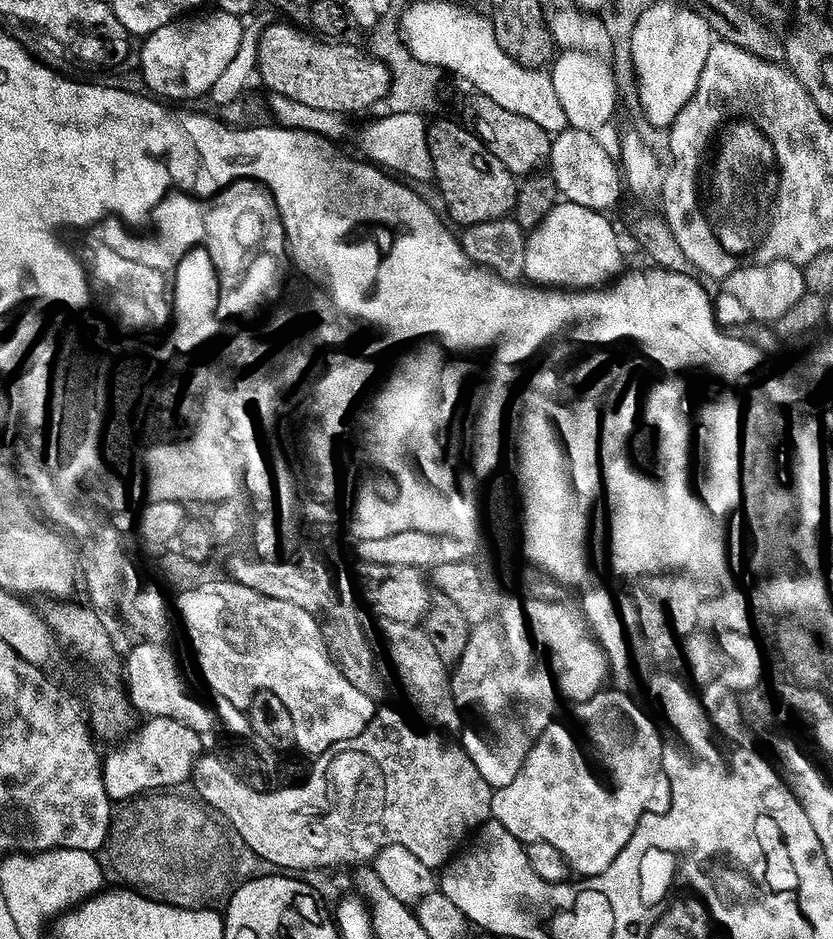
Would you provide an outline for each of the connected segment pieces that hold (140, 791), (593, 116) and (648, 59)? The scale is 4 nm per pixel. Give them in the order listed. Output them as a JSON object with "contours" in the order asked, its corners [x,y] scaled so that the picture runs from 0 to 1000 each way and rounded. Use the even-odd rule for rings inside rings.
{"contours":[[[[184,763],[178,772],[169,777],[168,784],[160,783],[140,801],[134,801],[124,810],[125,836],[130,851],[139,856],[149,856],[174,846],[191,833],[197,841],[206,841],[211,834],[221,835],[232,830],[235,810],[242,804],[240,798],[241,781],[209,765]]],[[[676,54],[664,65],[660,82],[682,125],[683,135],[714,143],[719,136],[736,131],[743,114],[738,79],[733,69],[701,55]]],[[[786,2],[767,20],[761,35],[761,70],[765,72],[765,85],[770,94],[770,109],[774,126],[786,137],[806,137],[814,121],[819,121],[821,114],[831,108],[843,83],[843,75],[848,75],[848,62],[852,62],[857,46],[857,35],[848,19],[843,19],[820,3],[816,4]]]]}

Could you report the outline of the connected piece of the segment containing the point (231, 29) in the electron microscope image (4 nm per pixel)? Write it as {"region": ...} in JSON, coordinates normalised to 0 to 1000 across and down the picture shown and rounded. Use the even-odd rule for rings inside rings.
{"region":[[[261,11],[253,15],[256,17],[250,17],[246,21],[215,20],[172,44],[168,72],[173,76],[179,99],[202,109],[251,101],[262,83],[270,78],[276,66],[281,65],[281,60],[286,58],[295,29],[294,22],[281,15]]]}

